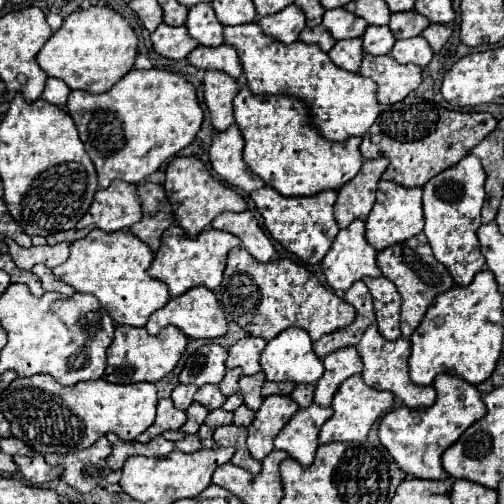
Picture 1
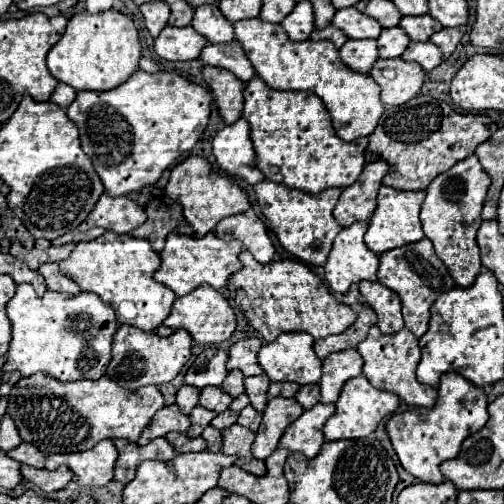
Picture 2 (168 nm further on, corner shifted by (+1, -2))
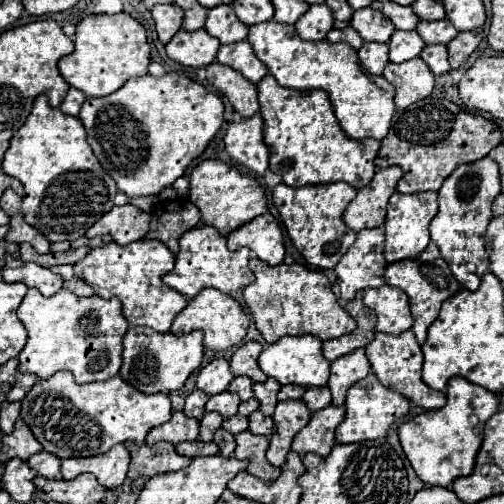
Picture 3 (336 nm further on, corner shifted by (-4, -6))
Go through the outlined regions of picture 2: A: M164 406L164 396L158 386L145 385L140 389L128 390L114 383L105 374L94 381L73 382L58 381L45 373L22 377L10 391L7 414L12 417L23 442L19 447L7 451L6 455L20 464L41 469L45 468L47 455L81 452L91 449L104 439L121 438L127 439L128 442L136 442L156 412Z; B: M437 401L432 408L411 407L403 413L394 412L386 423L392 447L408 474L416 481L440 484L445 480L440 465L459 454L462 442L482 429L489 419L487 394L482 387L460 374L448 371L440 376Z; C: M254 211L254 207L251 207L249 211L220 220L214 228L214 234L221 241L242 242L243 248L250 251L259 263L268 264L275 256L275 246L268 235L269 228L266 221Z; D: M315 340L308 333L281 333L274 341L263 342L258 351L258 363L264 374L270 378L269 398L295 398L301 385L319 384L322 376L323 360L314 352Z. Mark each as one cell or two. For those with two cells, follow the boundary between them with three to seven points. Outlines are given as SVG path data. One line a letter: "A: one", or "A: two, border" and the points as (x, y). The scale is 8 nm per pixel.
A: two, border (23, 442), (31, 442), (47, 454)
B: one
C: one
D: two, border (271, 382), (293, 381), (300, 386)

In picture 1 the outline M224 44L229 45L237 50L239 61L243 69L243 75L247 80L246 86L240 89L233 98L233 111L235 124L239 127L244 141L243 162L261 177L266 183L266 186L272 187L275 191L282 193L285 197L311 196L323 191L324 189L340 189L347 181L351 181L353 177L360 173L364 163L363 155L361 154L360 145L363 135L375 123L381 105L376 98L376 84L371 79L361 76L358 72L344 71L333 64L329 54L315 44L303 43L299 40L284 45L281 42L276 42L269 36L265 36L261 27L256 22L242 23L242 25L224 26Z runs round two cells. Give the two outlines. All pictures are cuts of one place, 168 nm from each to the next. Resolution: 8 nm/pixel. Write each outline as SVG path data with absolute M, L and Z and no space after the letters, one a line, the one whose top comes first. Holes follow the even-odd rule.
M256 22L224 26L224 44L237 50L246 86L253 94L299 98L308 109L314 129L328 141L363 138L377 120L381 105L377 102L374 81L358 72L340 69L318 45L299 40L284 45L265 36Z
M243 87L233 98L235 124L244 141L243 162L261 177L266 186L282 193L285 197L311 196L324 189L340 189L347 181L360 173L364 163L360 145L362 138L354 137L343 142L328 141L319 135L309 120L308 109L299 98L286 95L255 95Z

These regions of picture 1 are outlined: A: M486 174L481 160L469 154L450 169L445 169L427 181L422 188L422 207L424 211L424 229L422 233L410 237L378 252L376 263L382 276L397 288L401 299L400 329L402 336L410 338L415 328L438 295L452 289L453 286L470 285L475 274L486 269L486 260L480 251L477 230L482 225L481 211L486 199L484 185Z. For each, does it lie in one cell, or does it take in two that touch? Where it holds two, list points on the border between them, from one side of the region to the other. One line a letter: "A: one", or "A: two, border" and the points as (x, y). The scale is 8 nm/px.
A: two, border (422, 232), (430, 245), (432, 254), (448, 271), (455, 284)

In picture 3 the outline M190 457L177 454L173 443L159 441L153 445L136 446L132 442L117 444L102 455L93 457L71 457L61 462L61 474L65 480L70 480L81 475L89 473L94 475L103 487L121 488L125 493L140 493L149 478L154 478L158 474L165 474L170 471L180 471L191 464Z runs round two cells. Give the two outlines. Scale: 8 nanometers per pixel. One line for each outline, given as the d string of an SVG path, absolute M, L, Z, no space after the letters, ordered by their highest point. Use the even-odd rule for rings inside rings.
M159 441L153 445L141 445L136 446L132 442L124 442L127 451L130 454L130 465L128 467L128 473L123 485L120 485L122 491L125 493L140 493L145 483L149 478L154 478L158 474L165 474L170 471L180 471L191 464L190 457L177 454L175 445L173 443Z
M117 444L102 455L93 457L71 457L61 462L61 474L65 480L70 480L89 473L94 475L103 487L120 488L123 485L130 465L130 454L125 444Z

